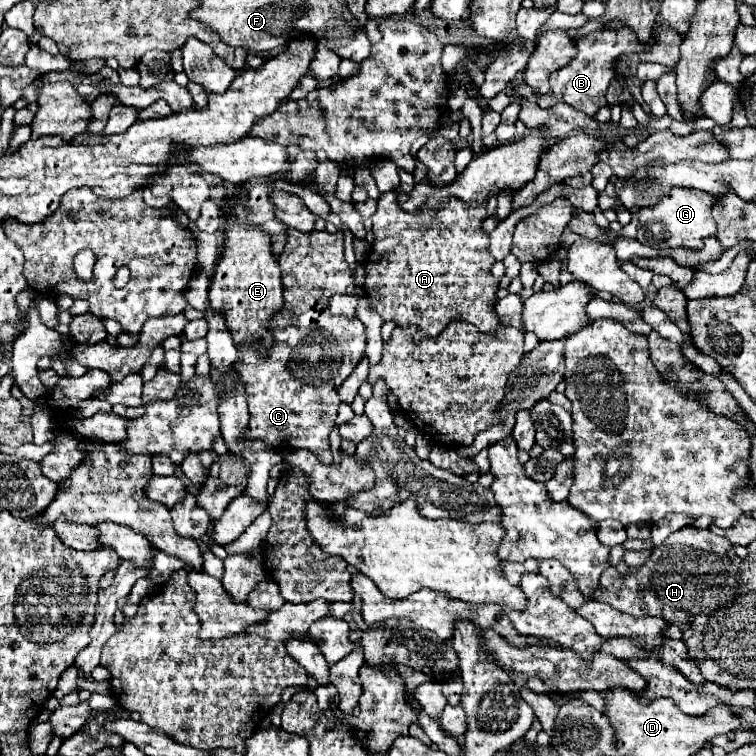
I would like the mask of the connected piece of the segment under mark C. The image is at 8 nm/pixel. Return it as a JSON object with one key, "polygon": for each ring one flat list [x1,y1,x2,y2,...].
{"polygon":[[287,230,287,246,285,252,279,254,281,266,281,280,283,284,283,308,273,314,269,320,269,330,273,334,273,344,265,348,259,342,239,344,237,346,237,362,233,364,233,374,245,386,247,404,249,404,249,426,241,434,241,440,261,440,267,446,289,452,297,448,311,450,323,464,333,460,329,448,329,432,335,426,337,408,339,408,339,394,337,388,343,380,353,372,357,360,365,352,365,328,359,318,333,318,329,316,327,300,335,292,353,292,355,284,351,278,351,270,343,258,343,234,341,232,309,232,301,234,297,230]]}

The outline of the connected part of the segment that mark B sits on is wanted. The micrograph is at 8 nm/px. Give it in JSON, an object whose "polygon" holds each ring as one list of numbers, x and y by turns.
{"polygon":[[617,28,617,30,597,30,587,34,585,38,577,40,577,56,570,61,569,64,556,70,550,74,550,90,549,94,541,94,537,104,541,108,551,108,557,102,566,102,573,106,579,112,585,112,587,116,595,116,599,108,607,106,605,100,605,92,609,86,609,80,615,76,613,72,613,60,623,56,623,54,631,54,631,52,641,52,647,50,647,42,641,42,637,38,637,34,629,28]]}

